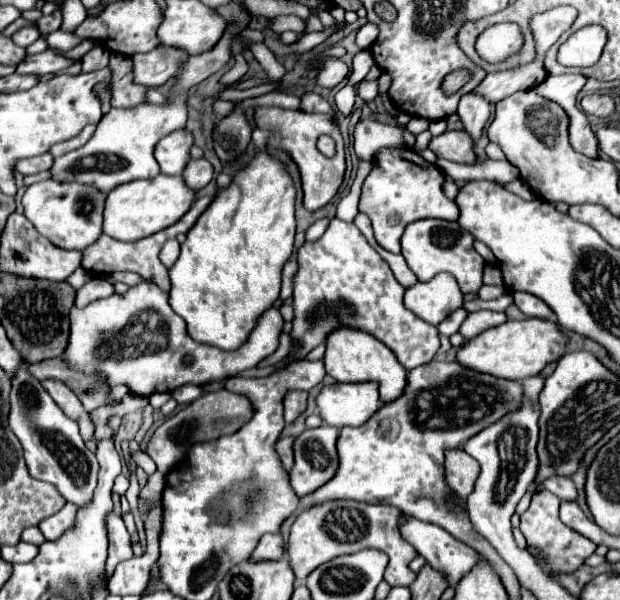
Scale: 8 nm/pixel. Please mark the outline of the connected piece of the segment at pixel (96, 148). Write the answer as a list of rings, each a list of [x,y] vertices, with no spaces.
[[[225,31],[223,37],[219,39],[219,45],[215,45],[215,49],[195,55],[195,57],[189,57],[177,75],[177,85],[175,85],[173,97],[167,101],[167,105],[157,107],[157,105],[145,103],[135,109],[111,109],[97,123],[95,135],[83,147],[69,151],[69,153],[61,155],[59,159],[55,159],[55,163],[51,167],[53,179],[95,185],[97,189],[109,193],[117,185],[137,181],[137,179],[151,179],[151,177],[159,175],[159,165],[153,157],[153,147],[157,145],[157,141],[161,137],[169,135],[175,129],[185,127],[187,89],[201,83],[203,79],[207,79],[209,75],[217,73],[219,69],[223,69],[227,65],[227,61],[231,59],[231,41],[233,41],[233,35],[229,35]]]

